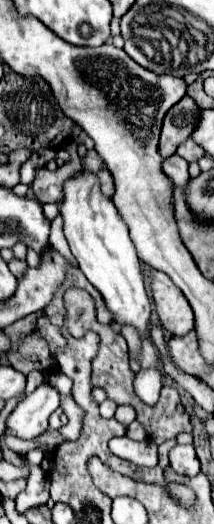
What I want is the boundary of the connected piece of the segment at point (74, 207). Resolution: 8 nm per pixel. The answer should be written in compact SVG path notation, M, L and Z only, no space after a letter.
M82 170L80 174L64 182L64 200L60 204L60 214L64 218L64 236L70 244L70 250L76 256L84 276L104 296L106 306L114 314L114 328L120 328L122 324L136 326L142 336L142 350L138 354L142 368L160 366L160 352L148 336L150 300L140 274L136 248L128 236L128 226L116 210L112 198L102 194L100 180L96 178L96 174Z

